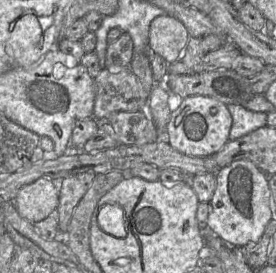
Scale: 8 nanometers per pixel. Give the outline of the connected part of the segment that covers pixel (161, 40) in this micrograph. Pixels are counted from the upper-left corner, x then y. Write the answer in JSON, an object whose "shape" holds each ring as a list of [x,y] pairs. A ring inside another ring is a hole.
{"shape":[[[157,16],[151,22],[149,52],[160,55],[168,64],[180,58],[188,40],[187,29],[181,21],[172,16]]]}

